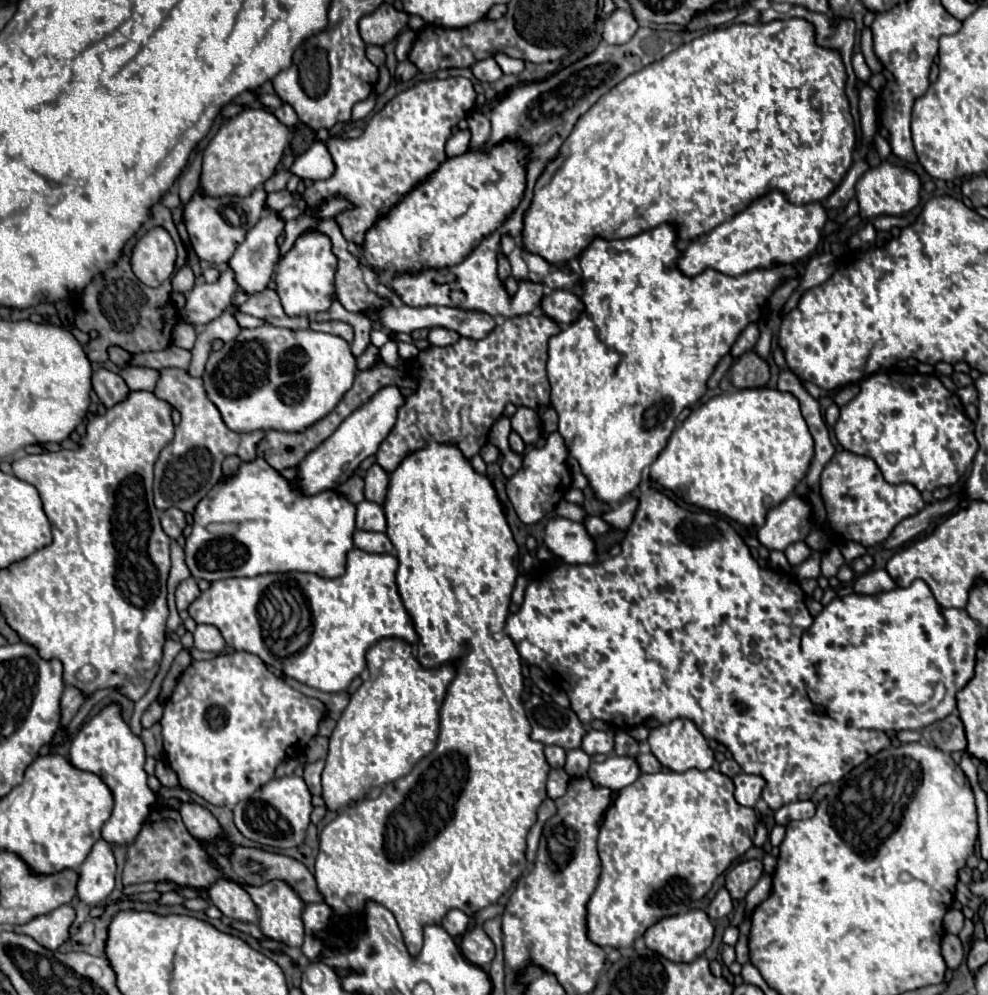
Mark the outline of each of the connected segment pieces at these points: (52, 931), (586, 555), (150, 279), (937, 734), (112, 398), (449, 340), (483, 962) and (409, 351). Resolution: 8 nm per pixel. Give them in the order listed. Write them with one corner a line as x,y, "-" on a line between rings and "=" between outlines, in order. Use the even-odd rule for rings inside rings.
70,904
58,906
50,914
36,916
28,924
14,926
14,932
18,934
30,934
40,946
46,946
48,950
60,948
70,938
70,926
76,918
76,912
=
562,516
552,518
544,530
546,548
566,564
594,564
596,544
586,526
=
162,228
148,230
132,252
132,270
146,286
160,286
172,276
176,262
176,246
=
950,714
944,720
938,720
922,730
922,740
928,746
940,748
942,752
964,752
966,750
966,734
962,720
958,714
=
104,368
94,372
92,386
94,386
94,392
98,394
100,402
106,408
112,408
112,406
124,402
130,394
130,388
126,386
126,382
118,374
114,374
110,370
104,370
=
432,328
428,334
428,342
432,346
450,346
458,340
460,340
460,334
454,330
446,330
446,328
=
480,926
470,928
462,936
460,950
462,950
462,954
464,954
464,958
468,962
472,962
472,964
476,964
480,968
486,968
494,958
494,944
=
399,341
398,342
398,354
403,360
410,360
418,356
420,350
413,344

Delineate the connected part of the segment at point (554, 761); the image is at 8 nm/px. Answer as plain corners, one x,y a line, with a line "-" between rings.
546,746
546,748
544,748
544,754
546,754
546,762
548,762
552,768
564,768
566,750
562,750
560,746

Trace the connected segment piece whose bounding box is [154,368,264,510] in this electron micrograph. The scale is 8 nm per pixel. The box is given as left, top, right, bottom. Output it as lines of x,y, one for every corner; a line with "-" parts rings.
180,368
160,370
160,380
154,388
154,396
170,402
182,416
176,426
174,440
160,452
160,458
154,466
154,504
158,510
168,510
176,506
180,510
194,510
196,504
214,488
222,476
222,460
230,454
236,454
242,462
252,462
258,442
264,438
264,432
254,434
234,434
222,422
218,408
206,398
200,378
188,376

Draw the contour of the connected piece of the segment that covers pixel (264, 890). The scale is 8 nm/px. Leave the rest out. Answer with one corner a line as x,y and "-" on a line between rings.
268,882
266,886
244,886
260,912
260,930
266,938
286,944
302,946
302,906
304,902
286,886
286,882

